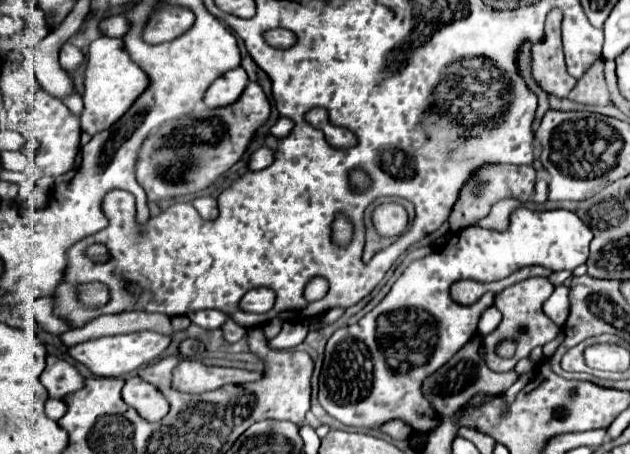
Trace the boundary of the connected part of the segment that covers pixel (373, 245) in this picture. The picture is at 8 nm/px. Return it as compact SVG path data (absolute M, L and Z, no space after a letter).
M371 206L367 208L365 212L365 226L367 226L367 242L365 242L365 252L363 252L363 260L369 262L371 256L375 256L377 250L385 248L391 244L391 238L383 238L377 234L377 230L373 228L373 222L371 222Z

